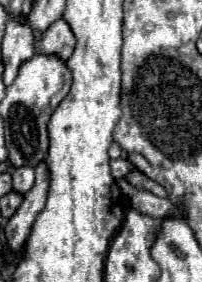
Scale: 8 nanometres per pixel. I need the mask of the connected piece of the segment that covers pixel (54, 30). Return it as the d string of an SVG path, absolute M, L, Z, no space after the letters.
M59 18L55 20L43 34L39 40L39 50L45 54L57 54L59 58L67 60L73 54L75 48L75 36L69 28L69 24Z

